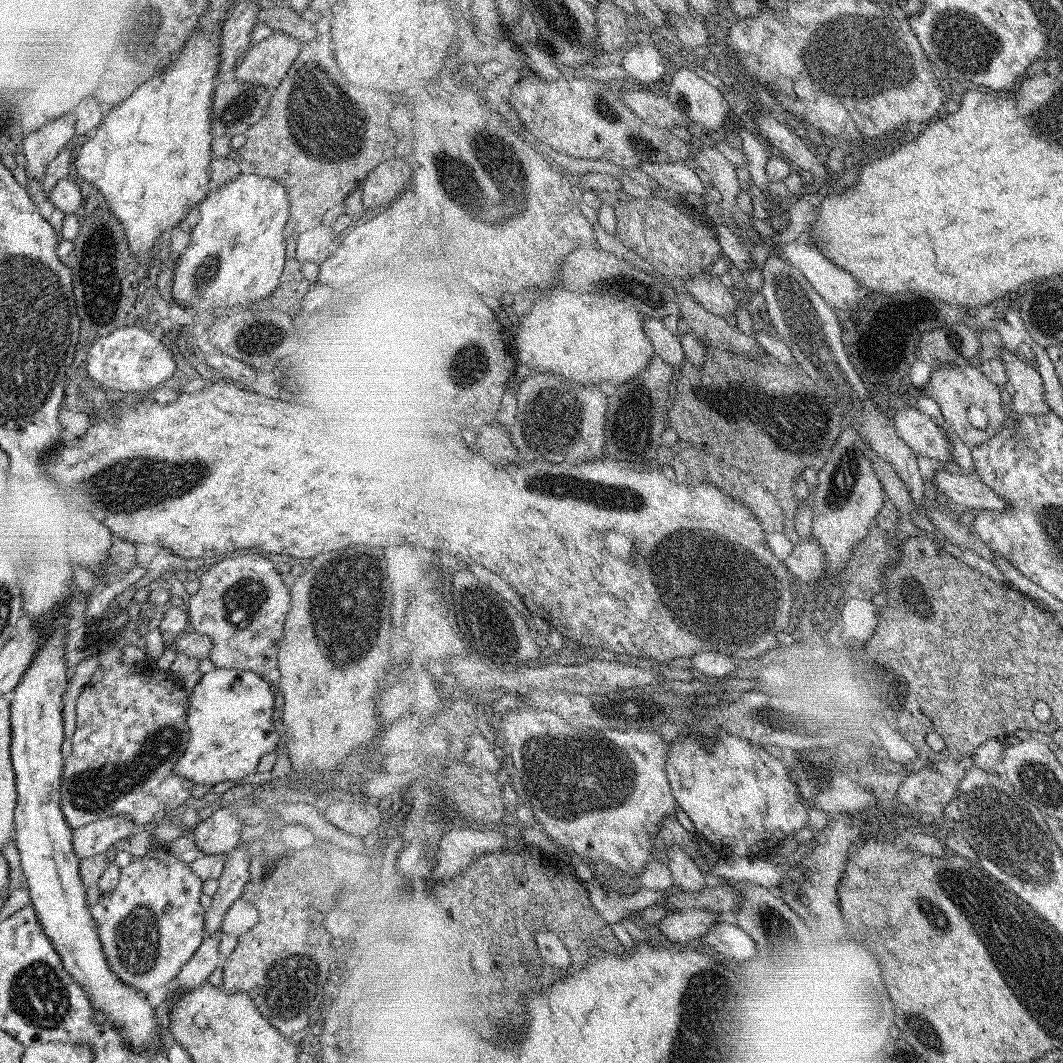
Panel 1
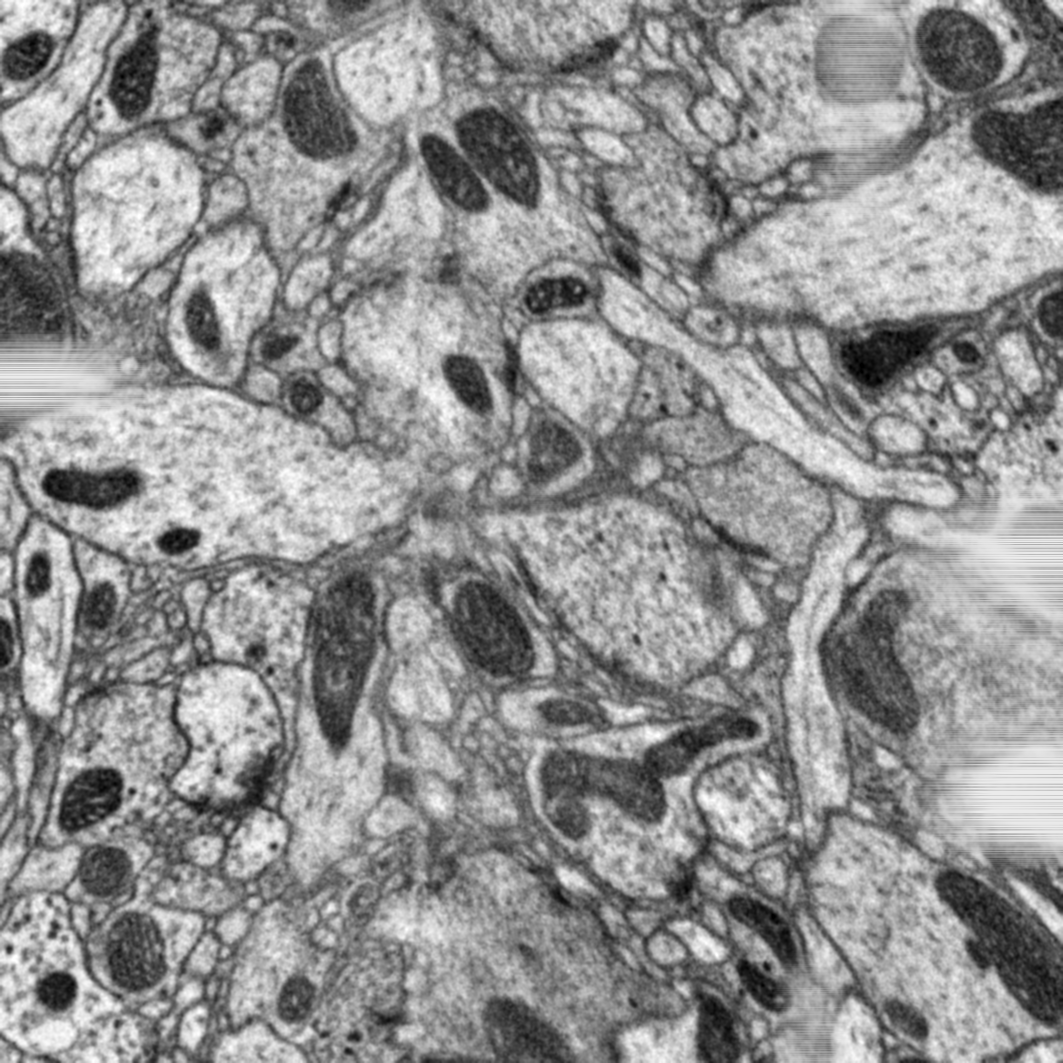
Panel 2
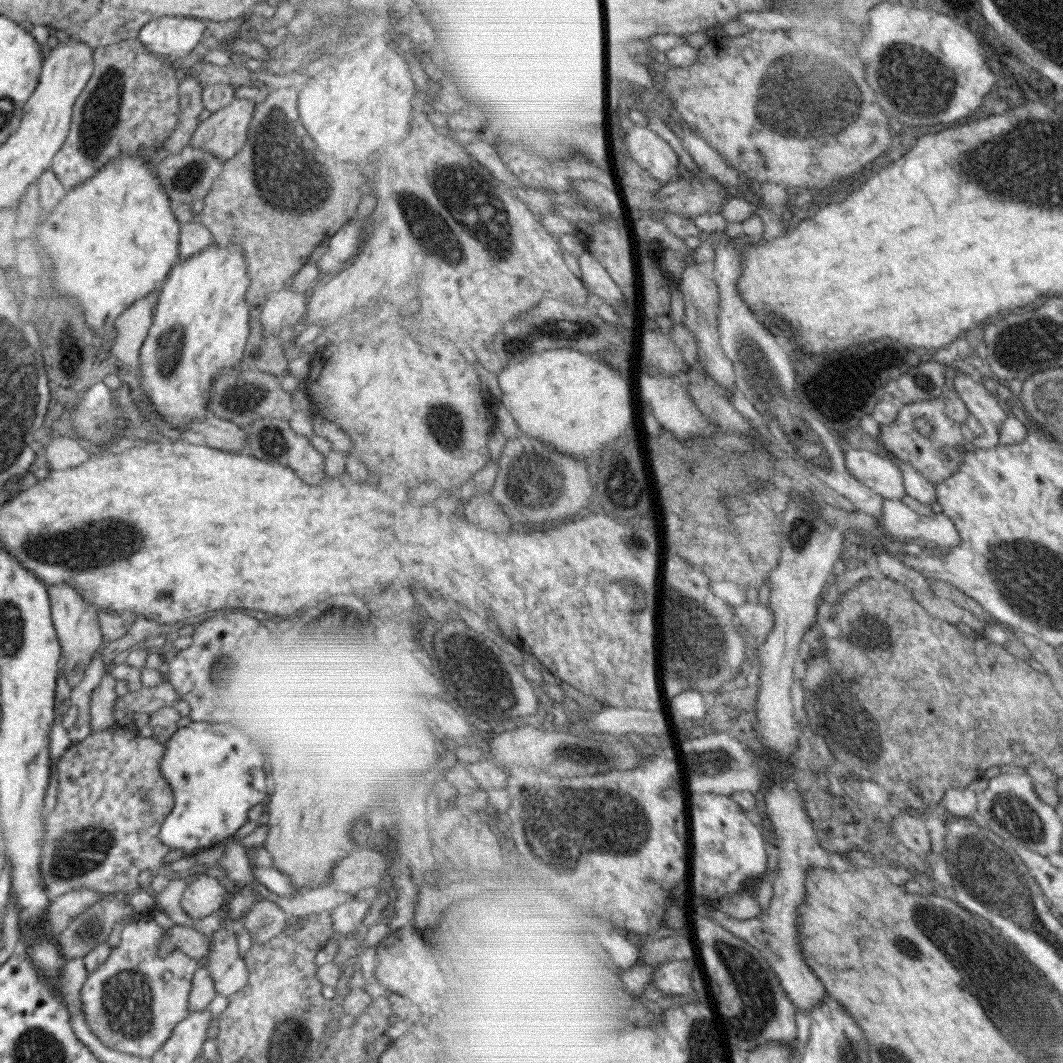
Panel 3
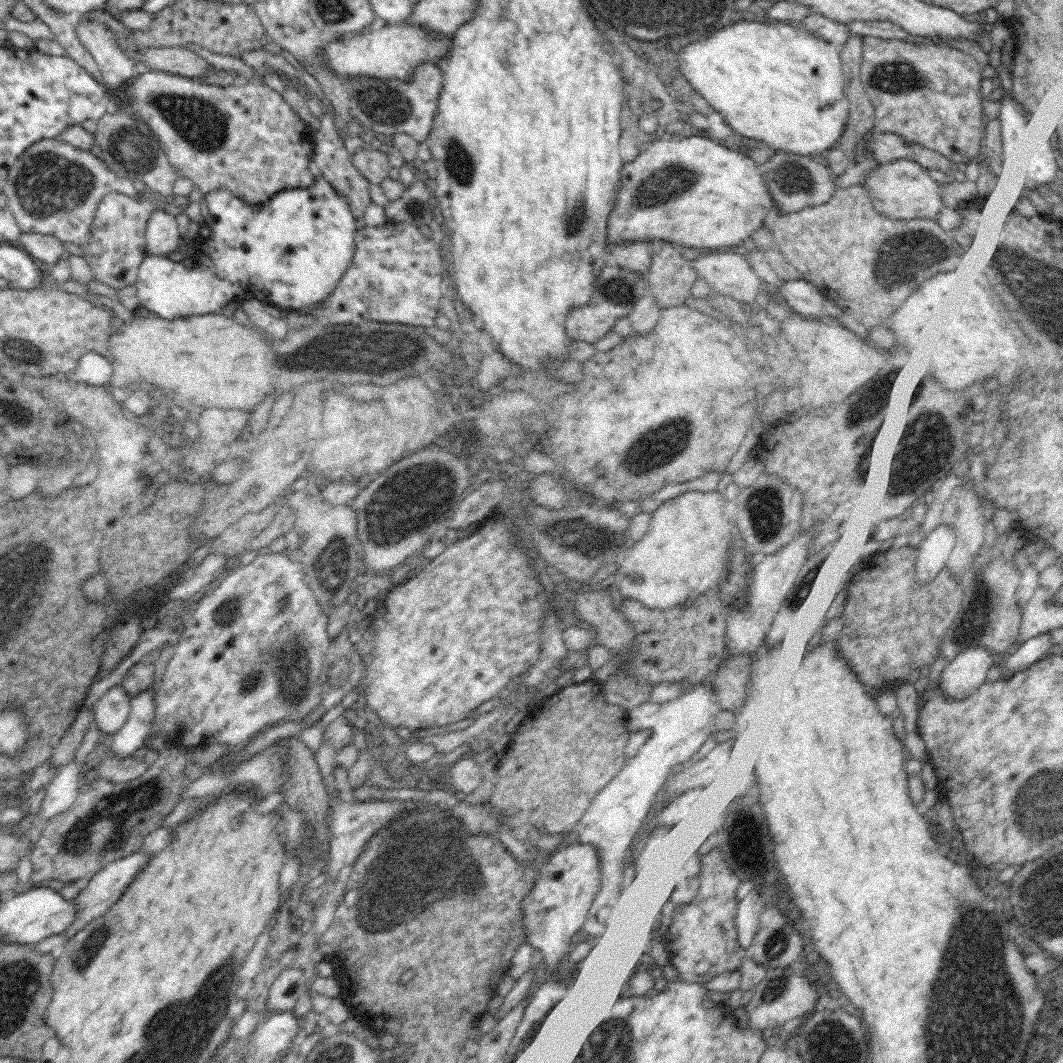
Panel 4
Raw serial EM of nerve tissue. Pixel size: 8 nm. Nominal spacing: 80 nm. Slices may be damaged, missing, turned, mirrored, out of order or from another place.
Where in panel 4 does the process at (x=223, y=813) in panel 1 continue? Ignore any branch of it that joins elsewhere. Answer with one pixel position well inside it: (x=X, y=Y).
(x=162, y=236)

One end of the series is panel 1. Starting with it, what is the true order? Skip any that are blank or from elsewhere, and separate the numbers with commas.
1, 3, 2, 4

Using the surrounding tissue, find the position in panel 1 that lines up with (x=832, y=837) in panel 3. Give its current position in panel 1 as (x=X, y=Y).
(x=860, y=798)

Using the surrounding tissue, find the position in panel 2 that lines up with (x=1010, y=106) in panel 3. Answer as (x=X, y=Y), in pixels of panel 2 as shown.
(x=1054, y=74)

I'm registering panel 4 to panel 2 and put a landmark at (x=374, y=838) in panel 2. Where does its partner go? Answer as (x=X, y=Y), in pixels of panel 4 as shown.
(x=198, y=409)

